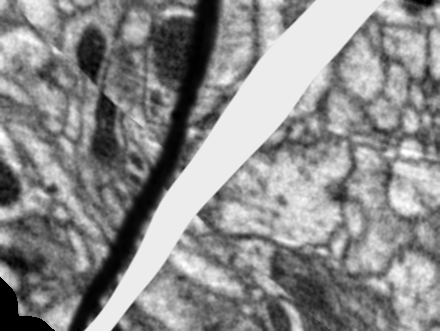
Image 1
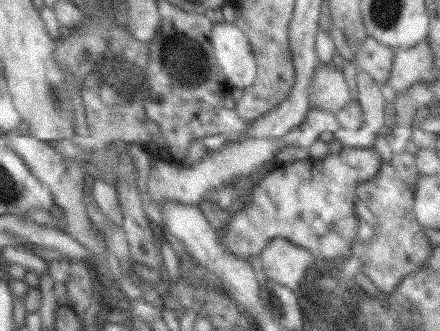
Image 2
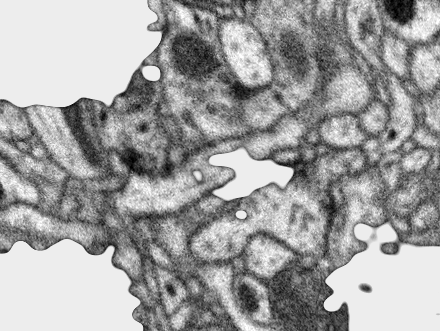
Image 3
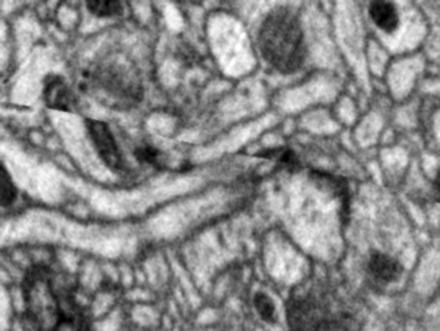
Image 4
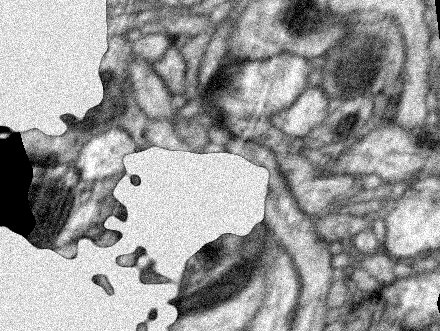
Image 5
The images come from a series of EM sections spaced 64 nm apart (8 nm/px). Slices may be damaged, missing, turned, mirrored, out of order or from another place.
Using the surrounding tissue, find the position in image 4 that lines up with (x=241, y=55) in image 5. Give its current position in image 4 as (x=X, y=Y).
(x=348, y=197)

